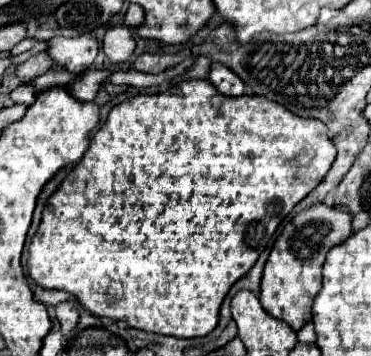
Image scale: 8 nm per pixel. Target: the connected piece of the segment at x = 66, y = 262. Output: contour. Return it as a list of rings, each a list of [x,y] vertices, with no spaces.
[[[194,79],[176,85],[176,89],[170,87],[168,91],[158,95],[132,97],[110,111],[104,127],[92,137],[92,143],[82,161],[68,173],[60,189],[50,197],[42,215],[42,223],[30,243],[28,275],[42,289],[60,289],[74,295],[84,305],[84,309],[88,309],[96,317],[126,321],[130,327],[148,333],[172,335],[182,339],[206,337],[218,325],[218,313],[230,287],[252,269],[260,253],[268,247],[270,237],[276,233],[278,225],[288,217],[296,203],[300,203],[312,189],[320,185],[334,159],[336,147],[326,135],[326,125],[322,121],[302,119],[286,111],[286,107],[270,99],[262,99],[260,95],[226,97],[210,81]]]

